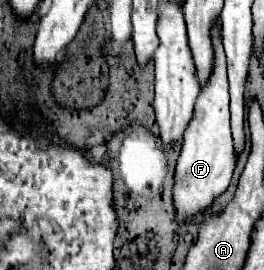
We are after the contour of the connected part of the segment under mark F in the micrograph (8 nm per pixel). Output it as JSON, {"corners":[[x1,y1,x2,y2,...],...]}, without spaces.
{"corners":[[215,21,213,29,213,69,209,83,201,85,199,99,195,103,195,115,191,117,191,123,187,125,187,131,183,135,183,149,181,157,177,161,175,171,175,187,173,187,173,201,177,219,189,221,197,213,211,207,211,203,229,187,233,169,235,169,235,147,231,137,231,125,229,125,229,91,227,91,227,73,225,73,225,53,221,45,221,25]]}

